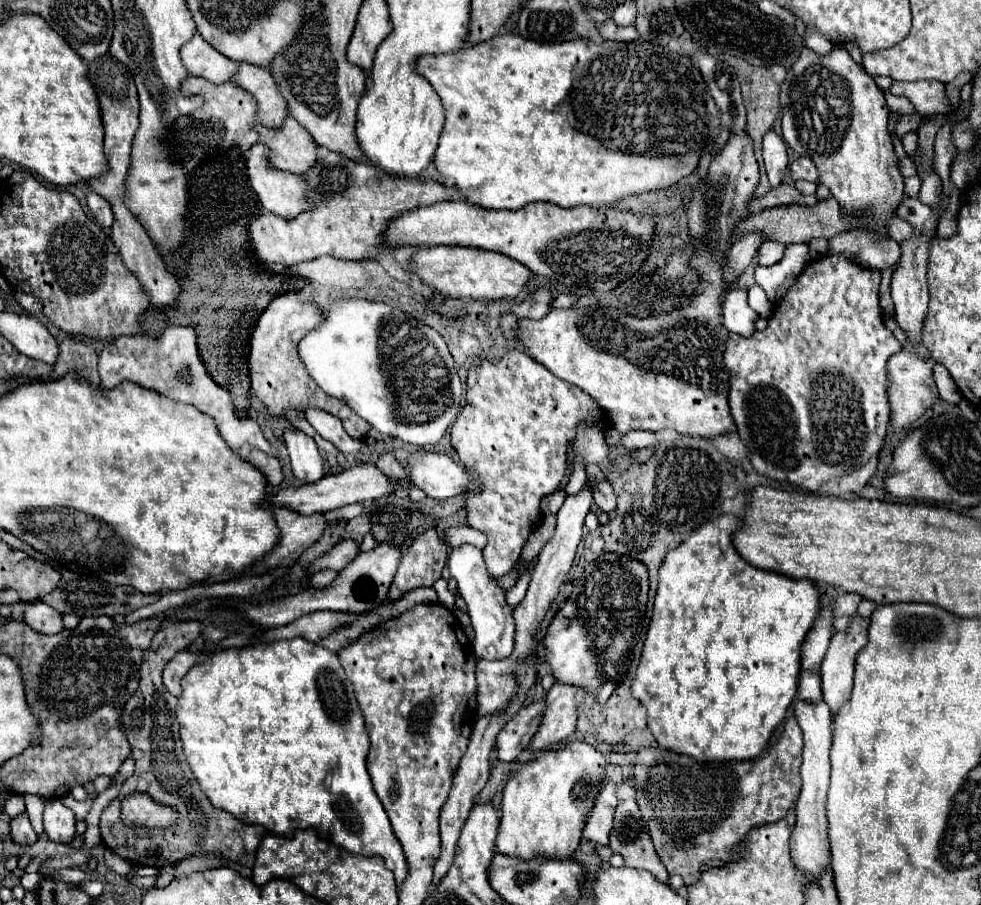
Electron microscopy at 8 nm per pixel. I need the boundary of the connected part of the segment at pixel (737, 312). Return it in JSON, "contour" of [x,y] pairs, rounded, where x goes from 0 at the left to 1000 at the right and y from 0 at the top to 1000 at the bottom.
{"contour":[[[745,319],[737,333],[737,359],[741,366],[751,368],[755,372],[764,372],[770,366],[772,346],[761,335],[759,319]]]}

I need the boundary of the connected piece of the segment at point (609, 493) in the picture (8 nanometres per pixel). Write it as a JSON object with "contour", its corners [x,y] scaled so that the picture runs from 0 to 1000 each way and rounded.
{"contour":[[[598,520],[598,529],[602,531],[602,545],[604,545],[604,551],[607,556],[615,562],[615,565],[623,565],[627,562],[627,545],[625,545],[625,538],[623,534],[619,531],[619,527],[615,523],[600,523]]]}

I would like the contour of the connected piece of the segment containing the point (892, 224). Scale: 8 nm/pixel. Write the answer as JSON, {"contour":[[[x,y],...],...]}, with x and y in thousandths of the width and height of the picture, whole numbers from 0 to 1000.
{"contour":[[[913,238],[907,243],[905,254],[907,262],[916,270],[930,260],[930,251],[927,246],[920,244]]]}

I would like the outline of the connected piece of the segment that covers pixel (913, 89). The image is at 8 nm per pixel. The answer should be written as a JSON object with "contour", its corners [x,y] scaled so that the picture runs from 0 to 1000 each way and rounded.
{"contour":[[[912,90],[906,101],[910,105],[923,105],[933,123],[939,127],[949,127],[949,125],[967,125],[969,116],[963,103],[963,92],[953,92],[953,90]]]}

